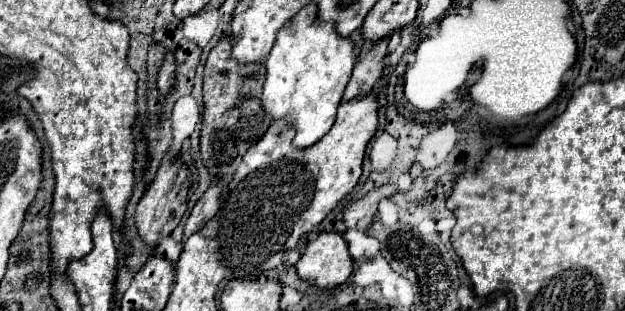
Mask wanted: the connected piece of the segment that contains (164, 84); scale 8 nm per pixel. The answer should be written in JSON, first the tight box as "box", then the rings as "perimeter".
{"box":[158,54,176,92],"perimeter":[[[168,54],[162,68],[160,68],[160,74],[158,74],[158,90],[160,92],[170,92],[170,88],[174,84],[174,70],[176,70],[174,56]]]}

